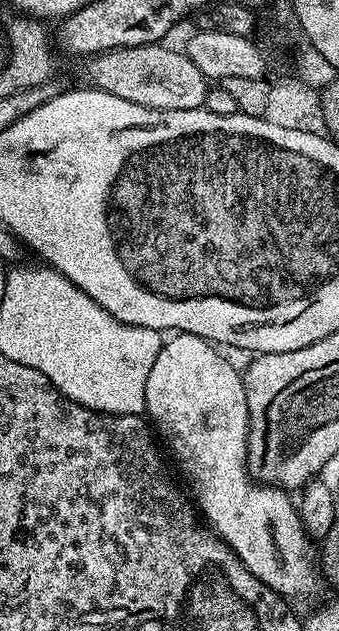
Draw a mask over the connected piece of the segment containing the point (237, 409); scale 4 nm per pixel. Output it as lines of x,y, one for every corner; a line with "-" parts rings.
175,332
171,337
174,338
171,341
169,338
163,344
160,355
156,355
152,371
148,371
145,416
160,437
162,432
164,445
166,440
167,447
174,452
174,457
190,484
192,497
194,492
197,512
241,559
244,567
248,567
248,571
252,571
252,575
256,575
256,579
263,581
272,591
287,599
312,592
318,581
320,585
320,565
316,560
315,546
301,523
295,502
290,502
291,494
284,489
273,489
271,485
255,483
246,469
246,436
250,416
242,373
234,370
218,354
221,352
203,337
180,332

